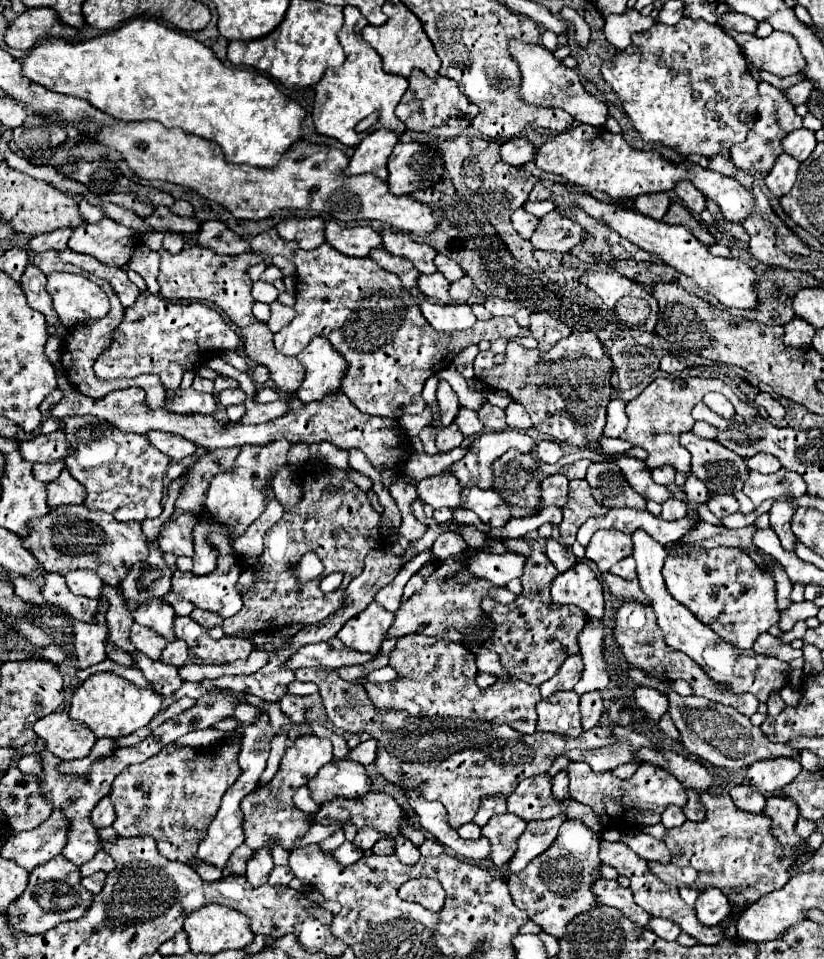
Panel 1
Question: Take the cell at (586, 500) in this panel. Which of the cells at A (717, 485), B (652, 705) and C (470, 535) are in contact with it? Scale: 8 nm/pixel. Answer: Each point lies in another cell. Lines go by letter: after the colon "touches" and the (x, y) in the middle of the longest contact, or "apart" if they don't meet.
A: apart
B: apart
C: apart

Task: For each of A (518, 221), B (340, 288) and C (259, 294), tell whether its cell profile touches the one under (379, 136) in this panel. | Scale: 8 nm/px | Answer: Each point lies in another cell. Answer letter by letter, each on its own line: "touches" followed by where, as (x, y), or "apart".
A: apart
B: apart
C: apart

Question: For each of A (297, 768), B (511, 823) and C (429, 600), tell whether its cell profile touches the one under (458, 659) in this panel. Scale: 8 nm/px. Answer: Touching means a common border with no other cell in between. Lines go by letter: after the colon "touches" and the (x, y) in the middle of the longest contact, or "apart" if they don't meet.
A: apart
B: apart
C: touches (430, 635)

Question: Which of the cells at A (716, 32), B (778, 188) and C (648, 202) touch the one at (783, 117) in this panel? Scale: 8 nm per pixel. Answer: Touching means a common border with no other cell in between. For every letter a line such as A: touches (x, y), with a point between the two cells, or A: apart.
A: touches (754, 122)
B: touches (774, 162)
C: apart

